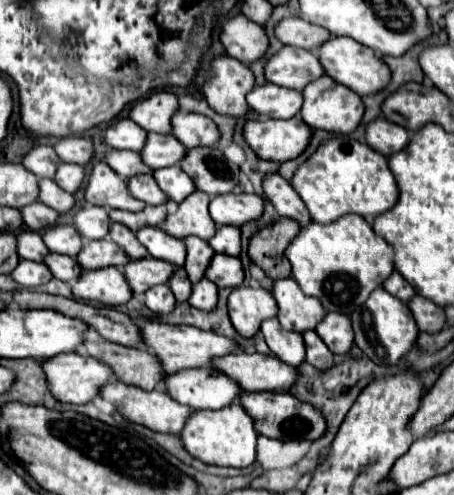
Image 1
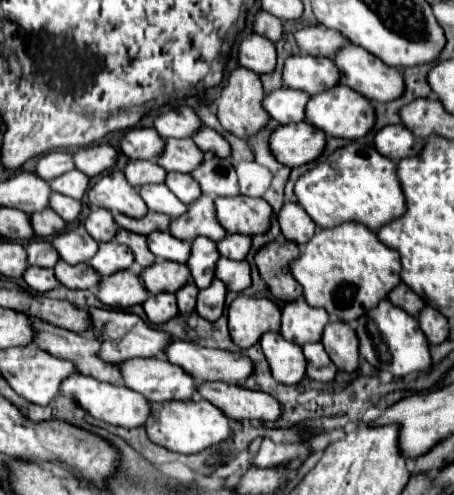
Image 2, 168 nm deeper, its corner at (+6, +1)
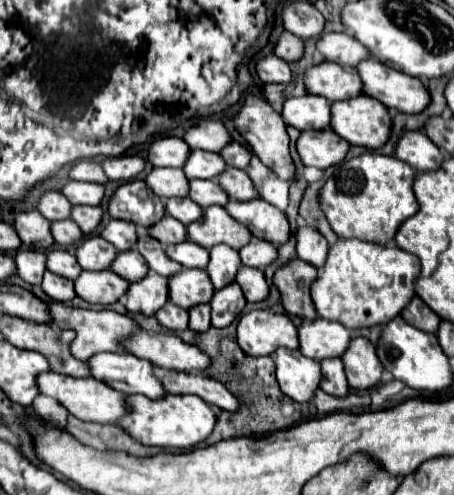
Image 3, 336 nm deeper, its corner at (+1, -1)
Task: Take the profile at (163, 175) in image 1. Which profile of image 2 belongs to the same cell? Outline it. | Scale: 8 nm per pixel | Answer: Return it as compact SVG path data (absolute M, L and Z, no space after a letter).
M170 171L170 173L166 173L166 181L164 181L164 183L170 187L170 191L172 191L184 205L196 201L196 199L200 197L200 193L202 193L202 191L198 189L198 183L196 183L190 175L186 175L186 173Z

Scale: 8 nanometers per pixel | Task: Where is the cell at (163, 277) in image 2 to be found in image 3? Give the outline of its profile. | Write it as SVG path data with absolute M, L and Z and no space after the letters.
M183 269L169 279L169 299L183 309L209 303L213 293L215 287L203 269Z

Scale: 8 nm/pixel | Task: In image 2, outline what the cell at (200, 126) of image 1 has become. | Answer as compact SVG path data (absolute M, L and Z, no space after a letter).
M202 125L194 135L192 135L192 141L198 145L200 151L208 151L208 153L214 153L216 157L230 157L230 145L228 141L218 135L214 129Z

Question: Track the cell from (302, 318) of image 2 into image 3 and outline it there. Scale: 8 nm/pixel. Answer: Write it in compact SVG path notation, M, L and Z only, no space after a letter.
M327 319L303 321L299 327L299 351L315 361L343 357L349 347L349 331Z

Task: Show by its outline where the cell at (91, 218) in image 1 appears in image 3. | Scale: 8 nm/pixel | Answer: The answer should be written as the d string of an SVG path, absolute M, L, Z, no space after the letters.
M111 219L109 221L109 225L101 231L101 237L105 241L113 243L119 251L129 251L137 243L135 225L133 223L127 223L127 221L117 221L117 219Z

